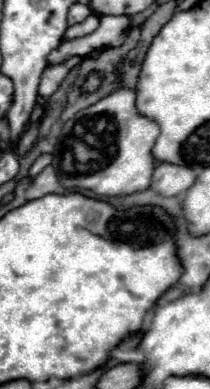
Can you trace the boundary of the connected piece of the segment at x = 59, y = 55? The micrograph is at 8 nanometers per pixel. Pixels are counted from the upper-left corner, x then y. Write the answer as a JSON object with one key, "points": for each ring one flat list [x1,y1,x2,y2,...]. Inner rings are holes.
{"points":[[100,16,100,24,96,32,76,38,72,42,62,42,48,56,50,64,60,64,70,56,88,56,102,48,118,48,126,42,132,30,130,16]]}

